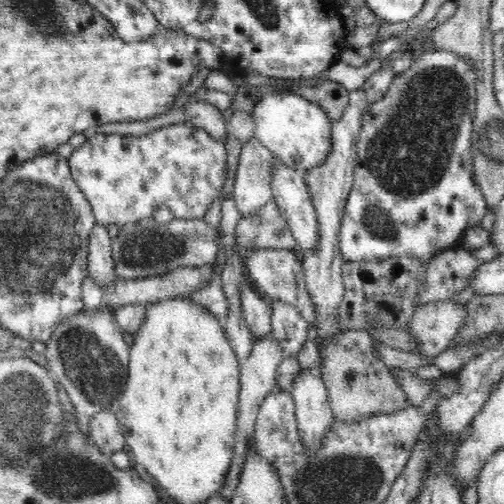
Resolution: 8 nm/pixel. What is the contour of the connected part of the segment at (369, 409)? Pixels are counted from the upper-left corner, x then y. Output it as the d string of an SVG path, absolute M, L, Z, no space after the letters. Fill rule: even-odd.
M351 330L340 331L321 342L318 349L321 362L321 375L328 391L329 403L333 412L333 416L340 421L347 423L348 421L364 421L366 417L384 413L389 415L396 411L401 411L412 404L407 401L400 383L395 380L390 368L382 363L380 355L378 355L378 339L370 333L369 330Z

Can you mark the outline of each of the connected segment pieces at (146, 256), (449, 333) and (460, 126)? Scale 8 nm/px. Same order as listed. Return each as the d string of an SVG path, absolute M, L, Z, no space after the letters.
M153 218L142 219L138 224L127 224L119 228L119 233L111 238L114 274L120 279L134 280L158 276L175 271L180 267L200 268L214 263L218 256L219 228L206 223L204 219L174 218L165 224L157 223Z
M450 297L420 305L408 330L418 343L414 353L433 359L453 342L466 320L466 304Z
M443 49L428 50L418 60L414 60L408 70L395 76L392 85L386 95L380 100L369 104L369 108L363 117L360 134L357 137L356 160L354 168L354 185L350 195L346 198L344 216L340 222L338 237L340 237L340 253L346 260L381 261L386 257L403 257L408 255L427 263L442 251L448 248L456 248L463 240L466 230L480 225L481 220L490 211L485 198L475 183L473 171L472 134L473 118L476 112L476 69L474 64L468 63L468 59L457 56Z

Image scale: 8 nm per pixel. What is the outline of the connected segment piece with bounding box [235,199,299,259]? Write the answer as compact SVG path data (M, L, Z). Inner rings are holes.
M273 199L260 207L254 216L242 217L236 223L235 243L244 252L242 259L252 248L296 250L299 246Z

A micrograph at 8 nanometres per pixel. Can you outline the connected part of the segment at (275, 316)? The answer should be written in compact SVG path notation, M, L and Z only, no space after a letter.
M273 301L270 307L272 309L272 332L282 347L284 357L297 357L302 345L308 337L312 337L312 326L306 323L306 320L290 303Z

